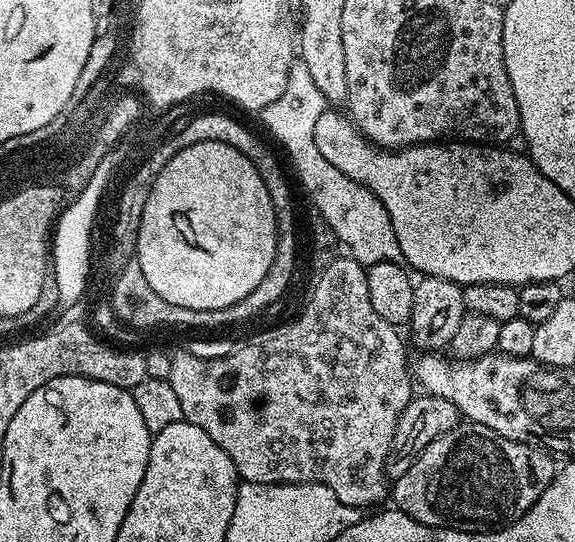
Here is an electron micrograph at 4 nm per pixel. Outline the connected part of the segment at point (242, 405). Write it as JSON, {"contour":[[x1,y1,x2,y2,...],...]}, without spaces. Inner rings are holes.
{"contour":[[342,254,342,255,339,255,339,256,338,256,338,258,337,258,337,259,336,259,336,260,334,260,334,261,333,261,333,262,331,262,331,264,330,264,330,265,329,265,329,266,328,266,328,267,327,267,327,268,326,268,326,269,324,269,324,270,322,270,322,271,319,271,319,272,318,272,318,273,317,273,317,275,315,275,315,276,314,276,314,277,316,277,316,278,315,278,315,280,314,280,314,285,312,285,312,286,311,286,311,288,310,288,310,297,308,297,308,298,307,298,307,300,306,300,306,305,304,305,304,306,303,306,303,308,302,308,302,313,300,313,300,314,299,314,299,316,298,316,298,317,296,317,296,318,295,318,295,320,290,320,290,321,288,321,288,322,287,322,287,324,282,324,282,325,280,325,280,326,279,326,279,328,277,328,277,327,276,327,276,326,270,326,270,327,267,327,267,328,266,328,266,329,267,329,267,331,268,331,268,333,269,333,269,335,268,335,268,336,264,336,264,337,262,337,262,339,260,339,260,340,254,340,254,342,255,342,255,344,252,344,252,345,250,345,250,346,249,346,249,347,248,347,248,348,245,348,245,351,241,351,241,352,238,352,238,354,237,354,237,355,234,355,234,356,230,356,230,359,228,359,228,360,217,360,217,361,212,361,212,359,211,359,211,358,209,358,209,357,208,357,208,355,206,355,206,354,200,354,200,356,197,356,197,354,196,354,196,353,194,353,194,352,177,352,177,351,175,351,175,352,174,352,174,353,173,353,173,355,172,355,172,374,171,374,171,375,170,375,170,378,169,378,169,381,170,381,170,385,171,385,171,386,172,386,172,390,176,390,176,399,177,399,177,400,178,400,178,401,179,401,179,402,180,402,180,410,181,410,181,411,182,411,182,419,184,419,184,420,186,420,186,421,188,421,188,423,189,423,189,424,191,424,191,425,192,425,192,426,200,426,200,430,204,430,204,434,208,434,208,438,212,438,212,442,216,442,216,446,220,446,220,450,224,450,224,454,228,454,228,458,232,458,232,462,233,462,233,463,234,463,234,465,235,465,235,466,236,466,236,470,237,470,237,471,238,471,238,475,239,475,239,477,241,477,241,479,242,479,242,480,243,480,243,481,245,481,245,483,247,483,247,484,312,484,312,483,315,483,315,484,323,484,323,485,324,485,324,486,328,486,328,490,332,490,332,494,336,494,336,498,340,498,340,502,344,502,344,503,345,503,345,504,347,504,347,505,348,505,348,506,352,506,352,507,353,507,353,508,360,508,360,509,363,509,363,510,370,510,370,509,373,509,373,508,374,508,374,507,375,507,375,506,378,506,378,505,374,505,374,506,373,506,373,504,378,504,378,503,380,503,380,502,381,502,381,500,382,500,382,499,384,499,384,498,385,498,385,496,386,496,386,499,387,499,387,496,388,496,388,477,387,477,387,474,386,474,386,459,387,459,387,458,388,458,388,454,389,454,389,453,390,453,390,447,391,447,391,446,392,446,392,438,393,438,393,437,394,437,394,435,395,435,395,434,396,434,396,422,400,422,400,414,404,414,404,410,405,410,405,409,406,409,406,407,407,407,407,406,408,406,408,402,409,402,409,401,410,401,410,399,412,399,412,397,413,397,413,396,414,396,414,395,415,395,415,392,416,392,416,388,415,388,415,385,414,385,414,384,413,384,413,383,412,383,412,364,411,364,411,361,410,361,410,360,409,360,409,359,408,359,408,360,407,360,407,361,406,361,406,346,405,346,405,344,404,344,404,343,403,343,403,342,402,342,402,336,401,336,401,334,400,334,400,333,398,333,398,332,401,332,401,331,399,331,399,329,398,329,398,328,397,328,397,327,395,327,395,325,392,325,392,324,389,324,389,323,388,323,388,322,384,322,384,318,380,318,380,314,376,314,376,310,372,310,372,301,370,301,370,300,369,300,369,299,368,299,368,278,367,278,367,277,366,277,366,268,365,268,365,267,364,267,364,265,363,265,363,264,362,264,362,263,360,263,360,261,358,261,358,260,355,260,355,259,353,259,353,258,351,258,351,257,350,257,350,256,349,256,349,255,346,255,346,254]]}

